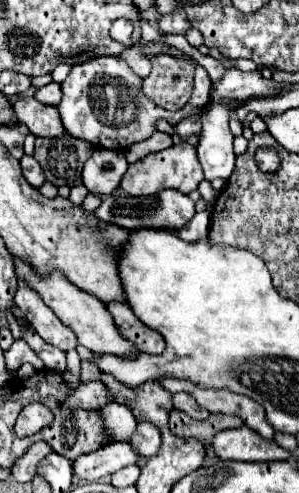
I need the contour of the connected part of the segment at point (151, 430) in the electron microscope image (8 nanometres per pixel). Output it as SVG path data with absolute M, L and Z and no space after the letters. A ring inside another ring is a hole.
M143 422L143 424L137 426L137 432L131 436L131 446L133 446L137 456L147 460L147 458L151 458L151 456L155 456L159 452L161 434L153 424Z

